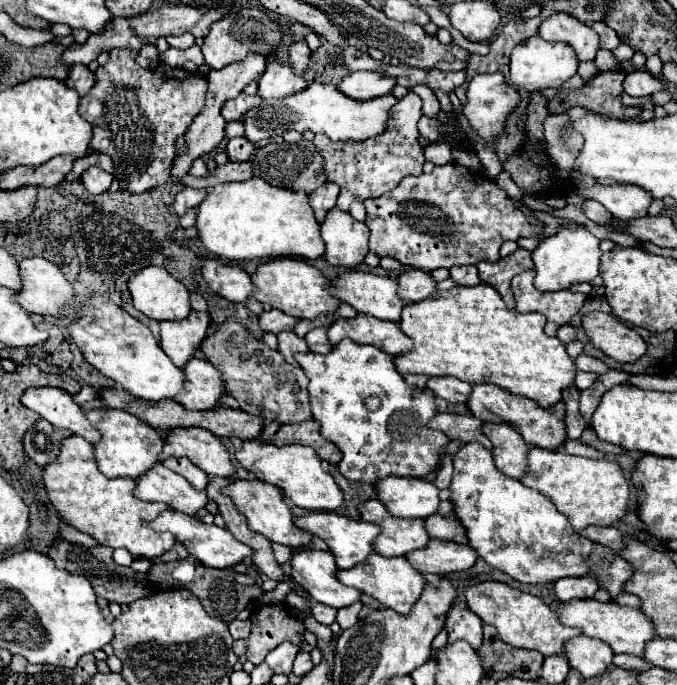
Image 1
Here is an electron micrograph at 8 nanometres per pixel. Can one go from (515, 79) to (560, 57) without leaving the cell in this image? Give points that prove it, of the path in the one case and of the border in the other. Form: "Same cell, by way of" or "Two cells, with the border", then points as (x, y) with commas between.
Same cell, by way of (538, 65)

